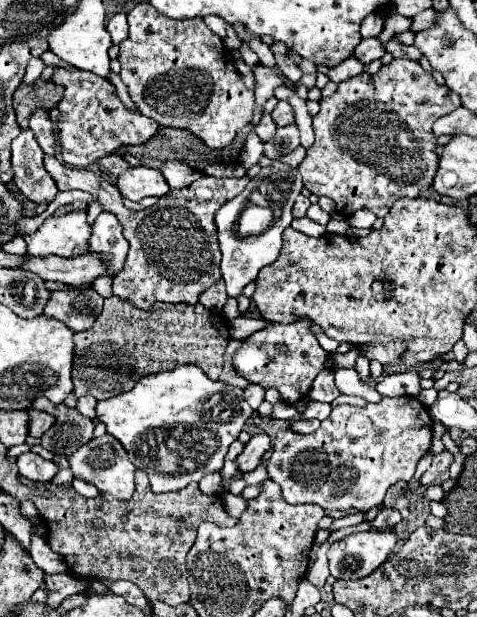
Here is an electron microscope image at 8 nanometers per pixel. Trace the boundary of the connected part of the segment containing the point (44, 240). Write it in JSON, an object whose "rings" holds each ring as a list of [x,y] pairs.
{"rings":[[[70,211],[60,217],[48,217],[36,233],[26,235],[28,255],[34,257],[76,257],[88,253],[92,227],[86,221],[86,211]]]}

